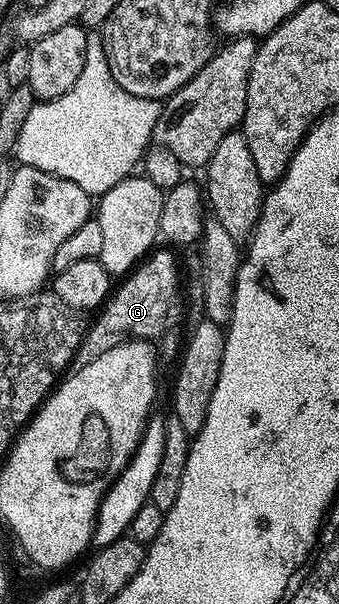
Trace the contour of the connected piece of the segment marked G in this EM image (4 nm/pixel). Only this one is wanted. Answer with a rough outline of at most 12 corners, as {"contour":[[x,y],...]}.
{"contour":[[152,252],[89,325],[76,366],[123,341],[155,339],[179,269]]}

